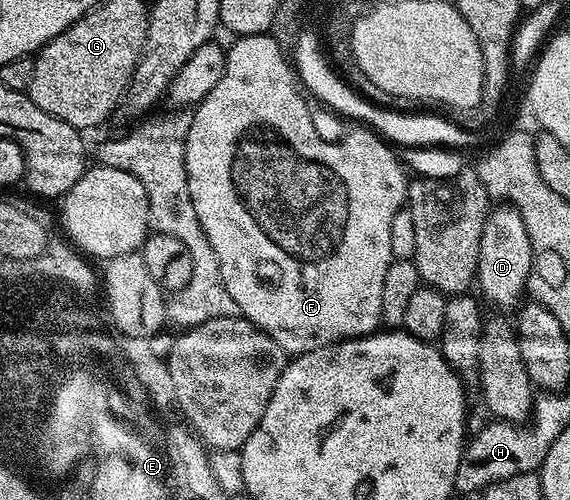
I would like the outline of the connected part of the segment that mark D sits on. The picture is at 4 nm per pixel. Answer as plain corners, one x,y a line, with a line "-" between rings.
497,207
489,214
483,227
481,246
479,247
479,263
477,264
476,288
481,288
480,296
494,305
494,310
516,310
519,302
526,296
527,286
533,271
533,248
527,235
527,227
512,207

